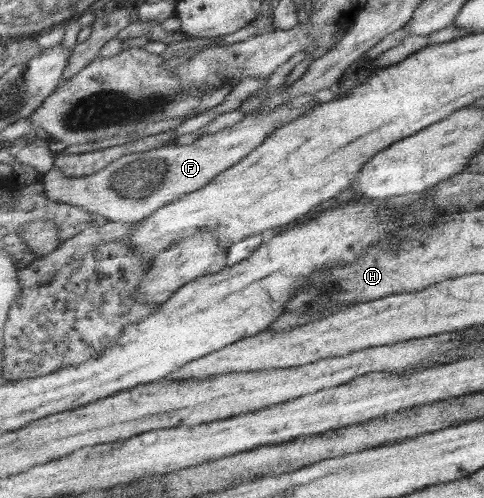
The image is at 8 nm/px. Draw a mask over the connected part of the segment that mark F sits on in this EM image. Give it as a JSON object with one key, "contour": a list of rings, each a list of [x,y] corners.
{"contour":[[[314,93],[296,96],[280,105],[270,114],[246,114],[239,122],[214,133],[204,134],[188,145],[170,144],[142,153],[124,155],[88,177],[66,177],[58,166],[53,166],[45,175],[43,183],[46,195],[57,202],[77,205],[102,214],[110,222],[135,223],[150,217],[150,214],[172,202],[208,185],[216,176],[234,167],[262,145],[266,137],[298,116],[309,115],[320,106]]]}

